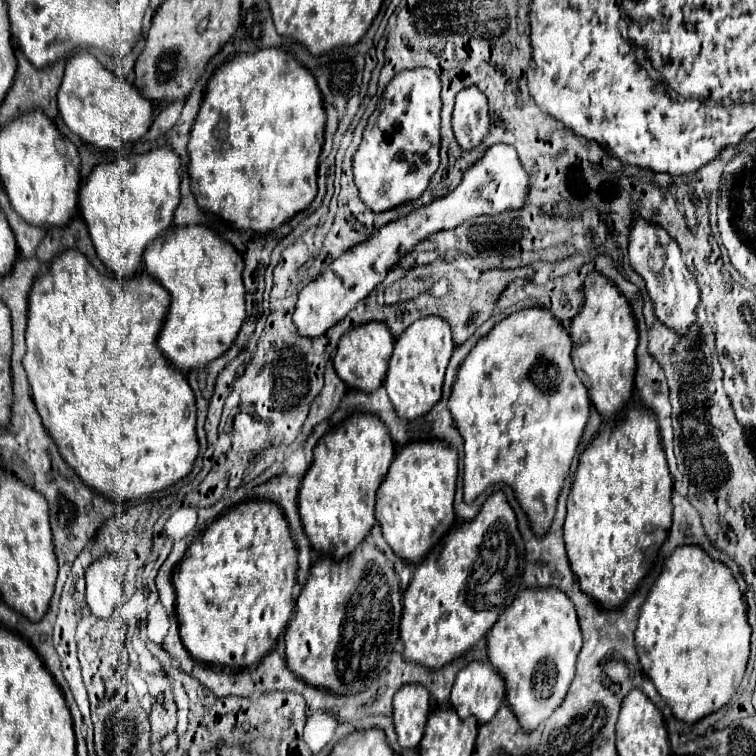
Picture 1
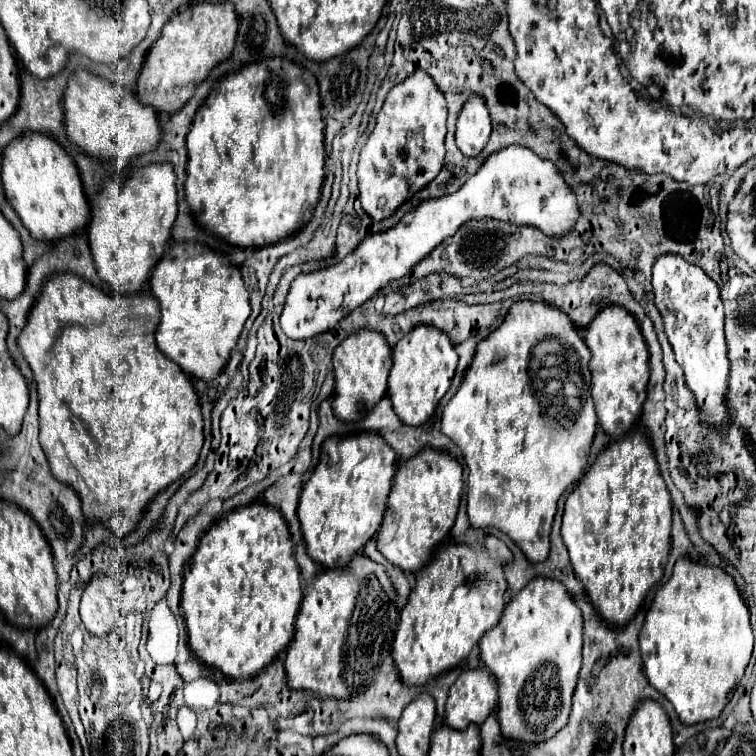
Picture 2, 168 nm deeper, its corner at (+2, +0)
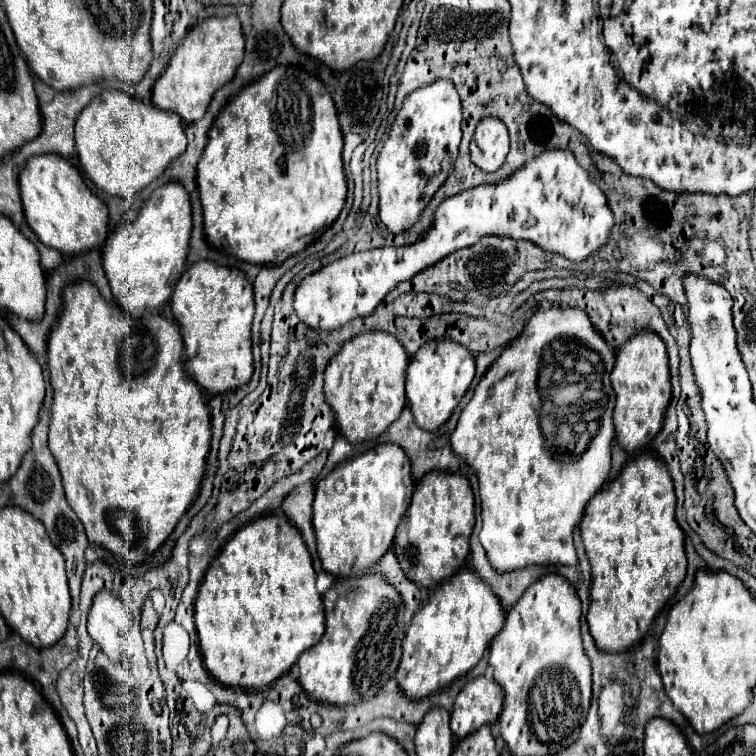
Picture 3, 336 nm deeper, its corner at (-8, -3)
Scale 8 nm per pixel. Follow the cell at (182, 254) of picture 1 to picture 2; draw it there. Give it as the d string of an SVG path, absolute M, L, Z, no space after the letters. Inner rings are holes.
M196 242L174 244L168 248L168 256L172 260L160 260L150 278L152 292L158 298L160 310L162 310L162 320L156 330L158 348L166 356L170 356L170 360L180 364L180 368L186 374L200 380L214 380L226 368L230 360L230 350L236 346L240 332L244 328L244 322L250 316L248 292L244 288L240 268L228 264L226 256L216 254L214 250Z

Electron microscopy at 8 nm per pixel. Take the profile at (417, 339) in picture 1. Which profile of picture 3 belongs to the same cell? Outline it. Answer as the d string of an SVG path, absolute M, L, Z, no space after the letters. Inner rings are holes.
M432 339L432 343L424 343L424 347L420 347L414 357L410 357L406 371L406 401L416 423L420 423L424 431L436 431L440 425L444 425L472 379L474 355L470 355L466 347L452 339Z

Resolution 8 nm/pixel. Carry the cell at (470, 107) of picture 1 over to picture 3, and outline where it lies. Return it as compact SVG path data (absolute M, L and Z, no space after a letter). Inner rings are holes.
M486 117L476 125L470 143L472 163L482 171L496 171L508 155L508 131L498 117Z

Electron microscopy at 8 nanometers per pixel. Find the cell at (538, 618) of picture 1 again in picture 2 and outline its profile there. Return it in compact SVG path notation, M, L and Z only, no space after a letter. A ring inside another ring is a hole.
M538 576L504 608L500 622L480 640L480 658L498 682L502 736L540 744L566 722L582 666L582 616L562 582Z

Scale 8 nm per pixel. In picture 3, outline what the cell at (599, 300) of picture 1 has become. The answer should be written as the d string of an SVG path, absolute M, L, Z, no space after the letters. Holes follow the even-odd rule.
M640 331L640 335L634 335L628 343L624 343L624 347L616 351L612 387L616 391L614 407L616 441L628 453L636 453L642 447L646 447L660 431L666 407L672 397L666 345L654 331Z

